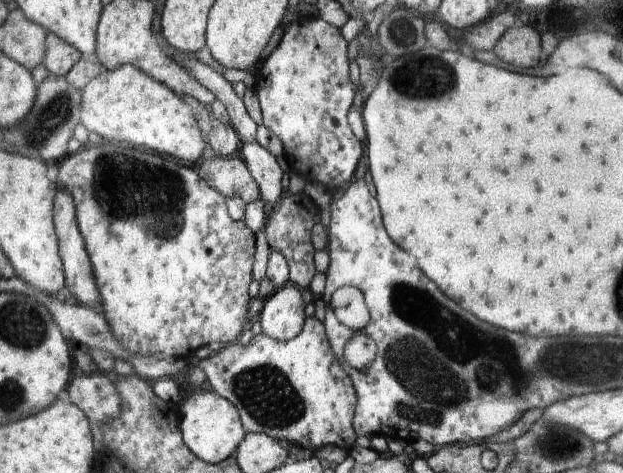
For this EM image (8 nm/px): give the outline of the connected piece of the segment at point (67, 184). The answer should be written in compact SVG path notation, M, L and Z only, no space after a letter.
M106 140L100 145L86 145L80 148L66 162L57 165L55 180L58 188L66 190L73 195L76 203L77 221L84 236L85 246L92 260L97 286L101 292L101 310L106 319L106 324L124 350L138 352L142 356L186 357L195 354L198 348L209 345L210 342L229 343L239 340L242 332L247 327L246 314L252 299L248 294L248 286L252 282L252 264L256 250L254 233L246 226L243 220L234 220L226 206L225 198L214 190L205 179L188 166L173 162L159 153L134 147L127 143Z

